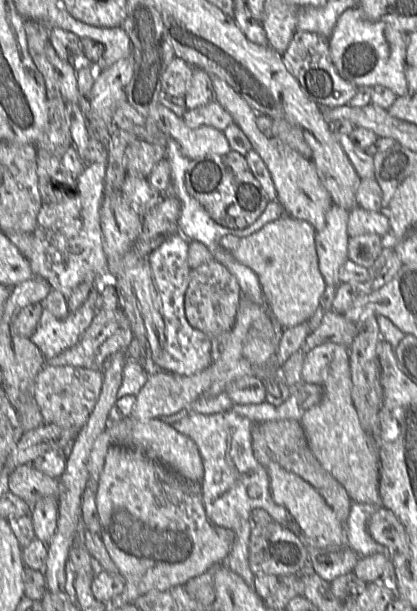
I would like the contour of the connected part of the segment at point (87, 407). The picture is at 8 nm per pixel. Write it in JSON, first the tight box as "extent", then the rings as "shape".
{"extent":[34,365,103,435],"shape":[[[46,365],[39,371],[34,384],[34,397],[44,419],[44,425],[56,425],[68,431],[76,431],[77,435],[87,422],[101,393],[103,373],[97,369],[74,366]]]}

